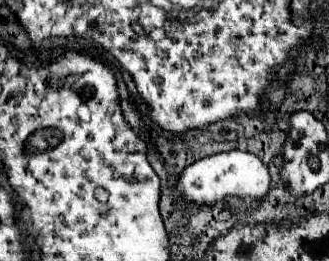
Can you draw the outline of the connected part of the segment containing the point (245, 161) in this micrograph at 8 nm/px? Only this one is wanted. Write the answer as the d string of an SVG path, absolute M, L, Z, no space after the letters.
M235 149L235 151L215 153L211 157L203 157L203 159L195 161L189 169L183 171L175 189L180 190L179 192L185 199L193 205L215 207L217 203L227 203L229 197L237 197L237 199L265 197L271 189L271 177L269 177L265 163L257 155L253 155L249 151Z

